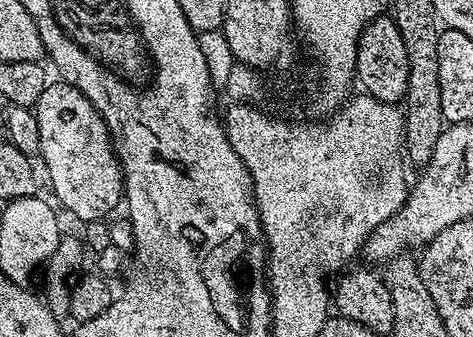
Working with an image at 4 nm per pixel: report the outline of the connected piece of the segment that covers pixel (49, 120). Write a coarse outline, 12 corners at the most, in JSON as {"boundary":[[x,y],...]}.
{"boundary":[[52,81],[33,109],[54,201],[86,223],[123,198],[105,120]]}

